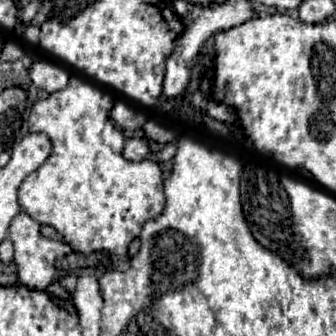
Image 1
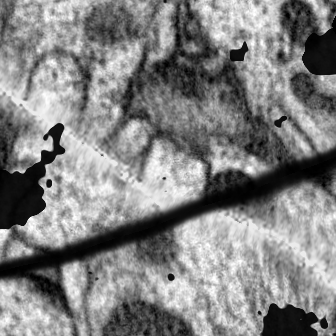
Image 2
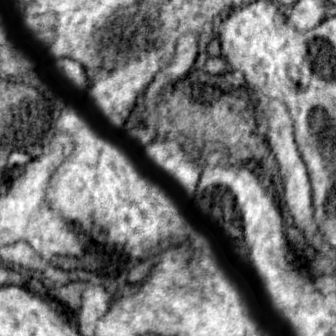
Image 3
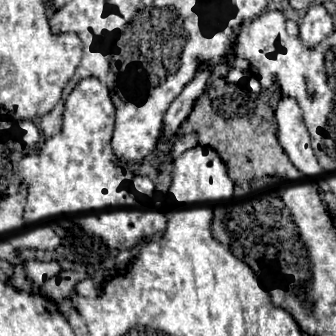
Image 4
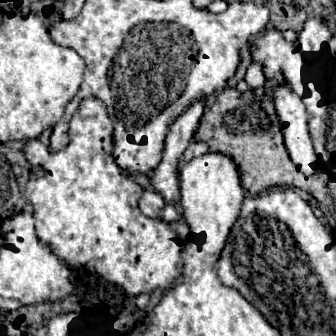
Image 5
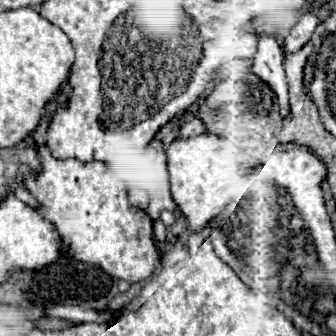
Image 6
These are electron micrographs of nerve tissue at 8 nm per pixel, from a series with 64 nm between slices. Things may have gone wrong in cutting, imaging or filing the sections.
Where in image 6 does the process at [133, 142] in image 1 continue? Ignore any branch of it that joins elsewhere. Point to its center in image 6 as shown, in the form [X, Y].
[138, 195]

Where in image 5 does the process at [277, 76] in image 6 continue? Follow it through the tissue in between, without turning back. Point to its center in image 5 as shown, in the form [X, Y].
[290, 108]

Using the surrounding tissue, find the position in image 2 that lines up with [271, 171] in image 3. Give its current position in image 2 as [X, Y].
[275, 148]

